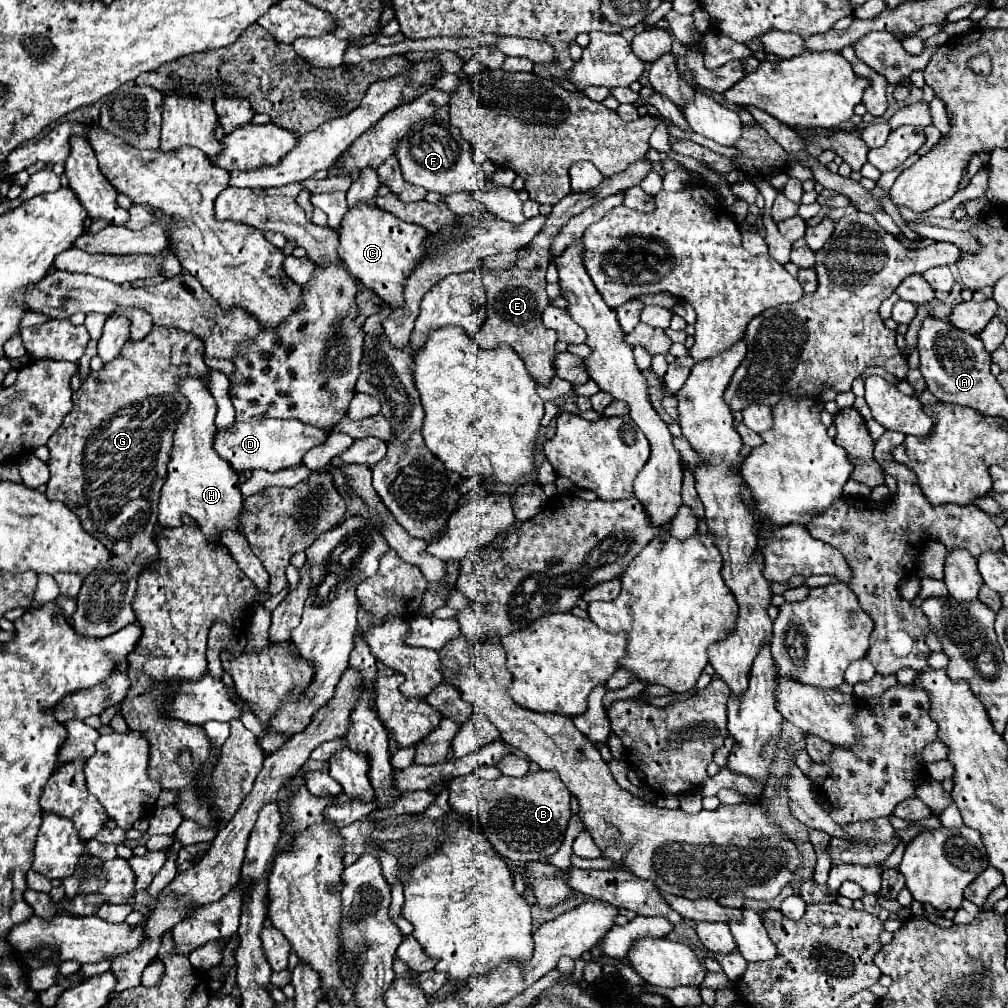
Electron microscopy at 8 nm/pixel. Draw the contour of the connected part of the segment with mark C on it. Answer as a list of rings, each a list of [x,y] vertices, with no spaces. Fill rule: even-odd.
[[[358,203],[354,209],[350,209],[350,213],[344,215],[344,223],[338,235],[340,257],[350,273],[366,287],[374,289],[380,299],[402,307],[406,279],[428,255],[428,231],[422,225],[406,223],[386,211],[380,211],[376,205]]]

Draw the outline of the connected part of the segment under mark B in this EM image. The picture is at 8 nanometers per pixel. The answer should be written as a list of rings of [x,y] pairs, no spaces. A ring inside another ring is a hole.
[[[556,771],[526,773],[524,777],[500,777],[496,781],[484,781],[476,773],[470,773],[466,777],[456,777],[450,783],[448,803],[450,803],[450,809],[458,813],[460,817],[468,817],[476,821],[482,827],[482,833],[486,835],[486,839],[494,845],[494,849],[502,857],[512,859],[512,861],[538,861],[538,859],[546,859],[554,855],[556,849],[562,845],[564,831],[572,815],[570,791]]]

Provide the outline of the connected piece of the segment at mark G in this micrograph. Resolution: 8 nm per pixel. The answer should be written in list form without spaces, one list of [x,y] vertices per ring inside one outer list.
[[[154,325],[142,341],[128,341],[118,361],[90,373],[82,387],[72,395],[74,409],[46,443],[50,449],[50,481],[46,497],[70,507],[78,515],[82,527],[116,555],[114,561],[108,561],[98,573],[90,573],[82,583],[78,601],[92,601],[90,607],[78,607],[74,615],[76,633],[82,637],[102,639],[136,621],[132,609],[136,579],[144,569],[152,569],[158,563],[158,545],[154,545],[158,497],[168,477],[166,467],[174,445],[174,431],[188,409],[188,399],[180,393],[178,381],[188,377],[200,379],[206,387],[210,385],[210,367],[204,363],[202,341],[182,329]]]

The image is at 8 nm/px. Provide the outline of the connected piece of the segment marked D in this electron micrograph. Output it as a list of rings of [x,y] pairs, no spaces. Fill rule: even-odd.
[[[262,419],[254,423],[234,423],[234,427],[226,433],[216,433],[214,451],[224,457],[236,473],[246,469],[266,469],[266,471],[282,471],[302,463],[302,457],[312,447],[324,445],[328,433],[314,425],[302,423],[298,419]]]

